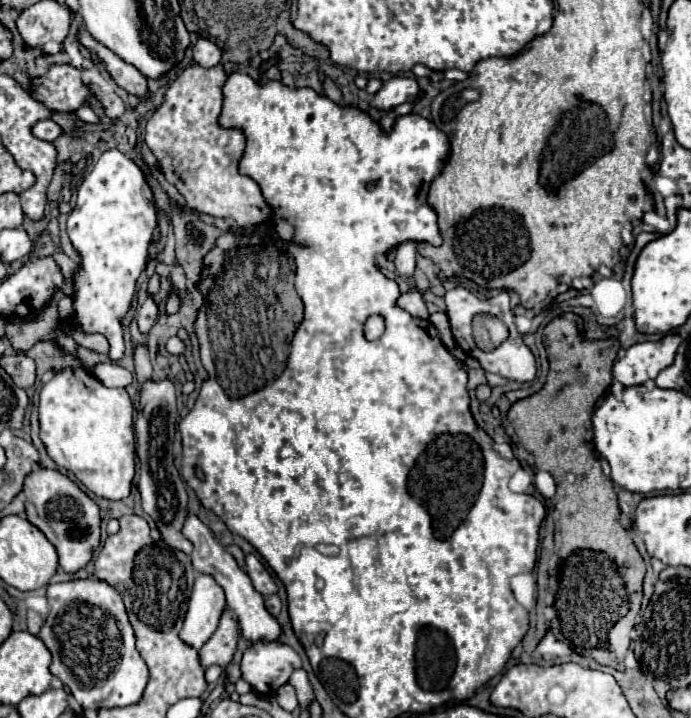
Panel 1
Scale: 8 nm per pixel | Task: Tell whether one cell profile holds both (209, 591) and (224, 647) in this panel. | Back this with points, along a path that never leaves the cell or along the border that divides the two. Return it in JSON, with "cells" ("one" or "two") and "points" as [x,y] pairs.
{"cells":"two","points":[[199,652],[218,628],[220,617],[225,608],[227,608]]}

